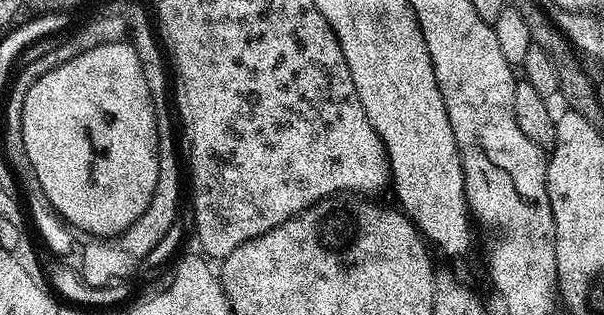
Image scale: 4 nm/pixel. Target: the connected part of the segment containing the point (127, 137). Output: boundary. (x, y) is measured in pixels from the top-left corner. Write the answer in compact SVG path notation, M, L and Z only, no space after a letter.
M130 42L101 44L99 48L89 49L79 57L59 65L36 81L27 95L21 116L21 129L24 133L25 152L32 163L33 173L41 183L45 196L52 203L53 209L60 218L70 225L76 232L84 231L89 237L118 237L129 229L149 206L150 198L157 186L159 142L157 141L157 121L155 120L155 106L149 93L149 85L145 81L145 73L141 69L141 61L137 57L135 48Z

